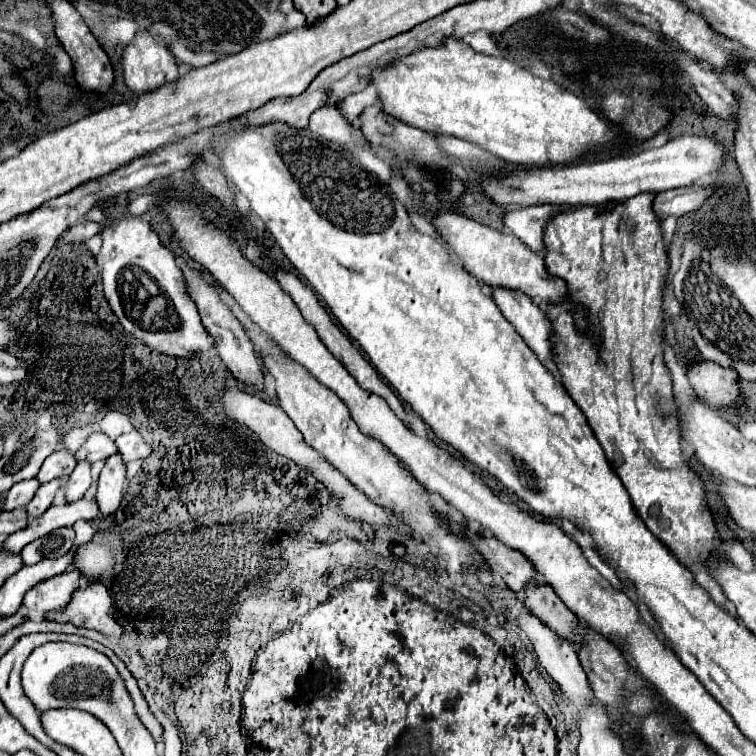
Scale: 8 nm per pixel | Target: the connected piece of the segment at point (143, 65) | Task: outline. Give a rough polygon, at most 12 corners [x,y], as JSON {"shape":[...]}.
{"shape":[[139,32],[123,52],[125,84],[147,94],[179,78],[165,44]]}

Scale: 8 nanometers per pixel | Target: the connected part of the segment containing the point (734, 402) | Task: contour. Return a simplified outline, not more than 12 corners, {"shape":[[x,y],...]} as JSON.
{"shape":[[691,362],[687,378],[701,402],[715,408],[743,404],[733,368]]}

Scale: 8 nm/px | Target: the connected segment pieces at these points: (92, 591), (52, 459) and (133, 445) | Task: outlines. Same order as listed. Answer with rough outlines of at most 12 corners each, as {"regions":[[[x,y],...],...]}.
{"regions":[[[99,582],[75,590],[45,618],[121,636],[111,596]],[[69,450],[53,452],[43,462],[37,478],[49,482],[69,476],[77,466]],[[139,430],[121,434],[117,440],[123,462],[147,458],[151,446]]]}

